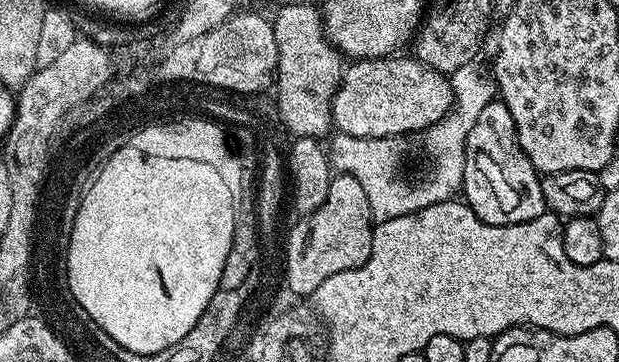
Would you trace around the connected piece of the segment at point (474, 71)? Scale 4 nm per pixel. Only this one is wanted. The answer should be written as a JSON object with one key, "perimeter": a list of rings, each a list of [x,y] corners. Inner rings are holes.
{"perimeter":[[[483,59],[466,62],[460,68],[450,74],[450,89],[453,92],[454,101],[439,124],[433,124],[425,132],[421,133],[422,156],[426,161],[422,164],[422,177],[419,180],[405,180],[402,177],[402,155],[406,152],[406,140],[400,136],[385,136],[384,138],[356,138],[352,134],[338,132],[335,140],[328,144],[330,167],[335,173],[343,172],[352,174],[360,186],[364,186],[364,194],[368,198],[368,206],[372,210],[375,221],[388,218],[400,218],[404,214],[412,214],[421,208],[427,208],[433,204],[439,204],[445,200],[453,199],[462,188],[464,162],[466,161],[466,142],[469,131],[477,121],[477,116],[485,106],[497,99],[498,83],[495,82],[493,67]]]}

